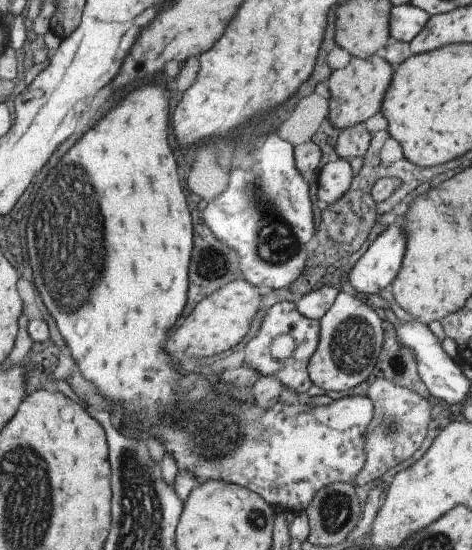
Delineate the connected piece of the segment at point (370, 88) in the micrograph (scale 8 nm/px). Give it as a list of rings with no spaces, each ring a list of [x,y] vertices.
[[[377,54],[370,58],[351,57],[343,69],[336,69],[329,76],[330,112],[328,121],[339,130],[358,126],[382,111],[384,98],[394,78],[394,66]]]

